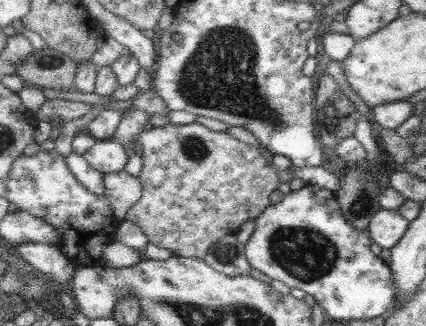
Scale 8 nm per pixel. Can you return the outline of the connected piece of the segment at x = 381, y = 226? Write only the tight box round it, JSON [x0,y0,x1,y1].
[370,208,410,249]

